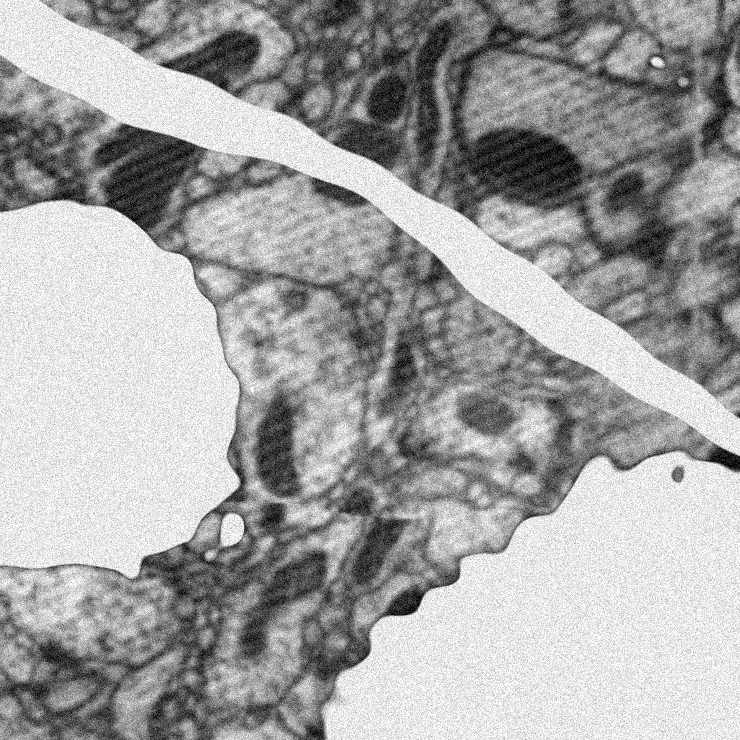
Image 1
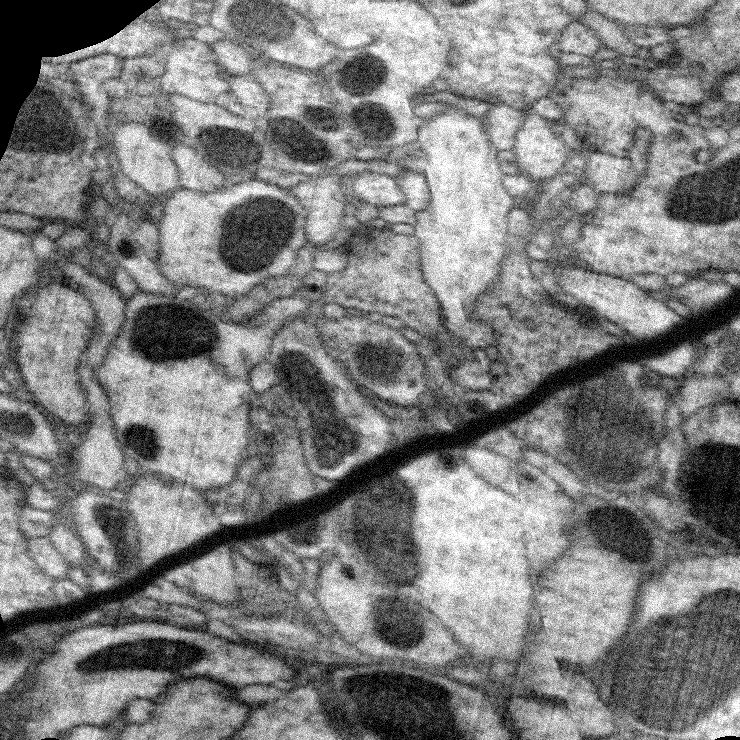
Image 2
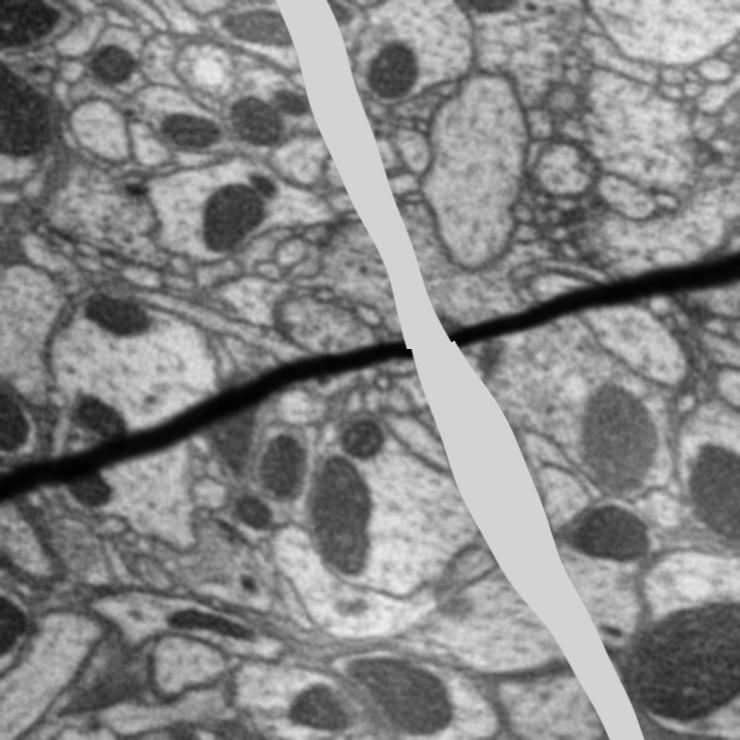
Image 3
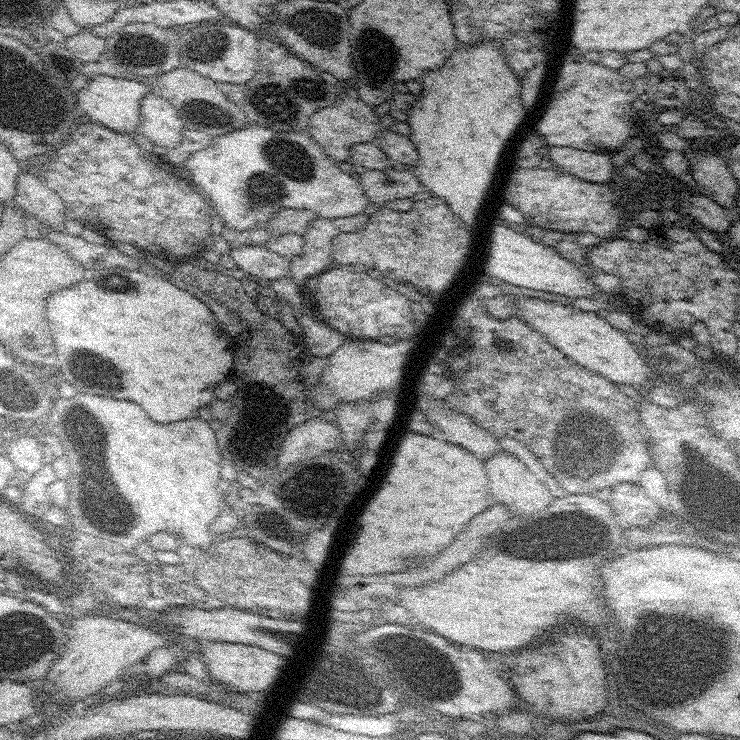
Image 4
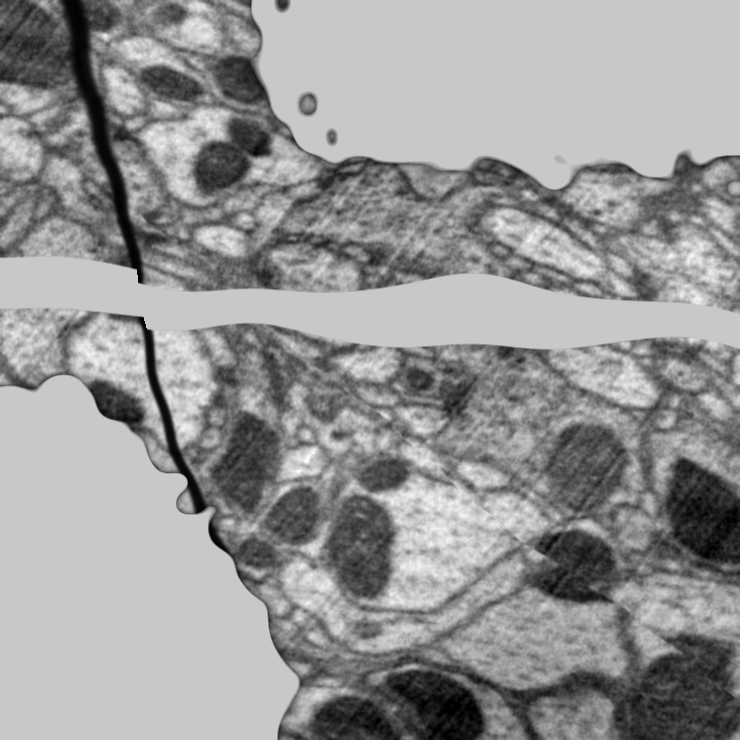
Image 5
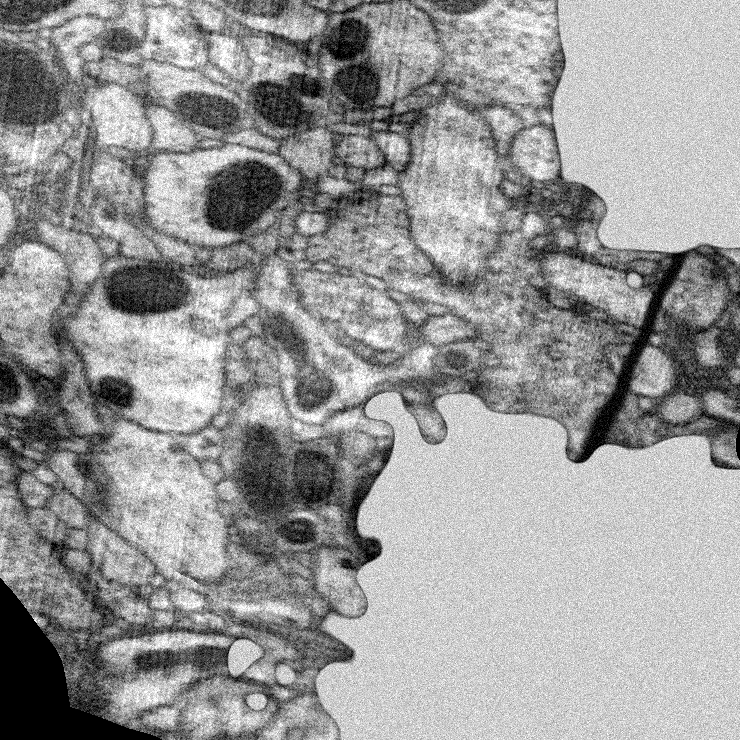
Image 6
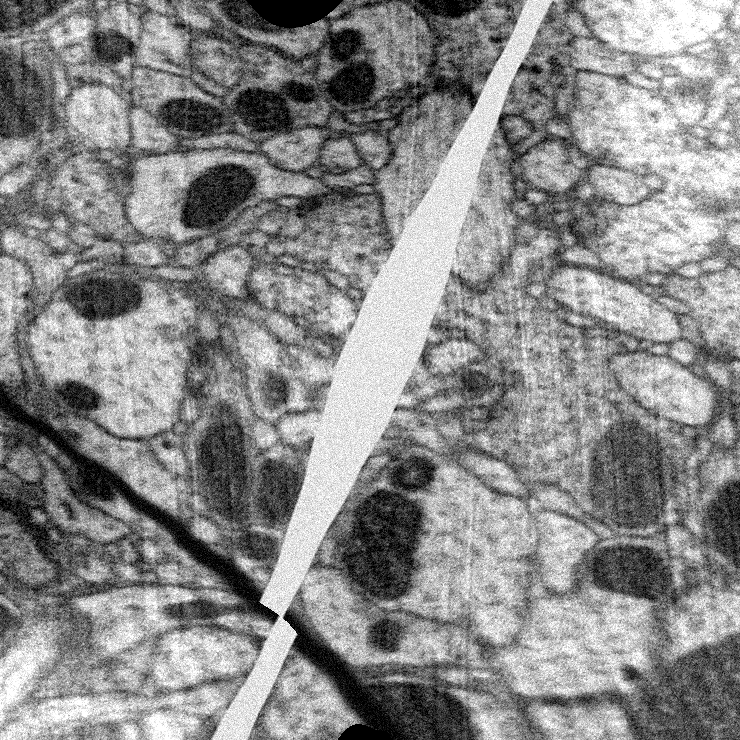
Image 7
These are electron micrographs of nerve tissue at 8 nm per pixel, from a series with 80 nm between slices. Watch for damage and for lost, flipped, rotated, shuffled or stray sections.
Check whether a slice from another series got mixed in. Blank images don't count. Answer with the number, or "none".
1

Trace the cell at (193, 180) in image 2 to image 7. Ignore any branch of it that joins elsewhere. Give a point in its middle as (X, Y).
(149, 134)

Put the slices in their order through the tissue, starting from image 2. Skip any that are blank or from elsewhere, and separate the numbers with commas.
2, 6, 7, 3, 5, 4

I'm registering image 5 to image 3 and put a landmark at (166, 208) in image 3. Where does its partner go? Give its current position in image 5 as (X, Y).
(153, 160)

